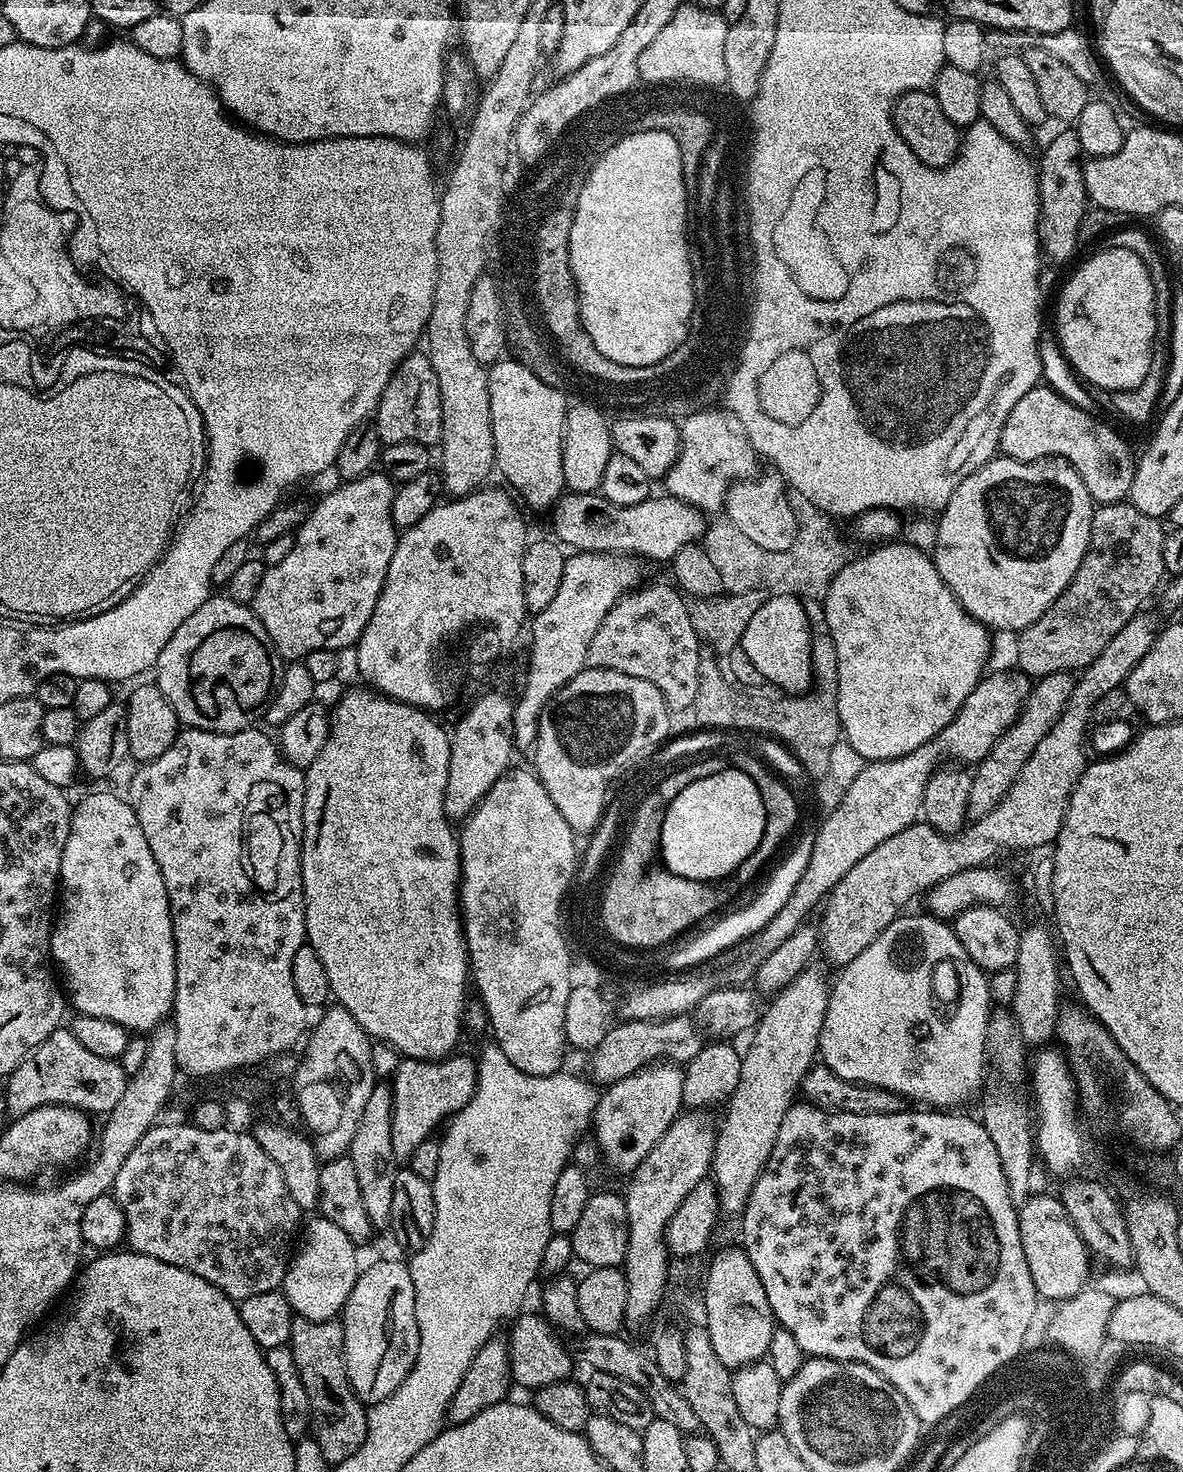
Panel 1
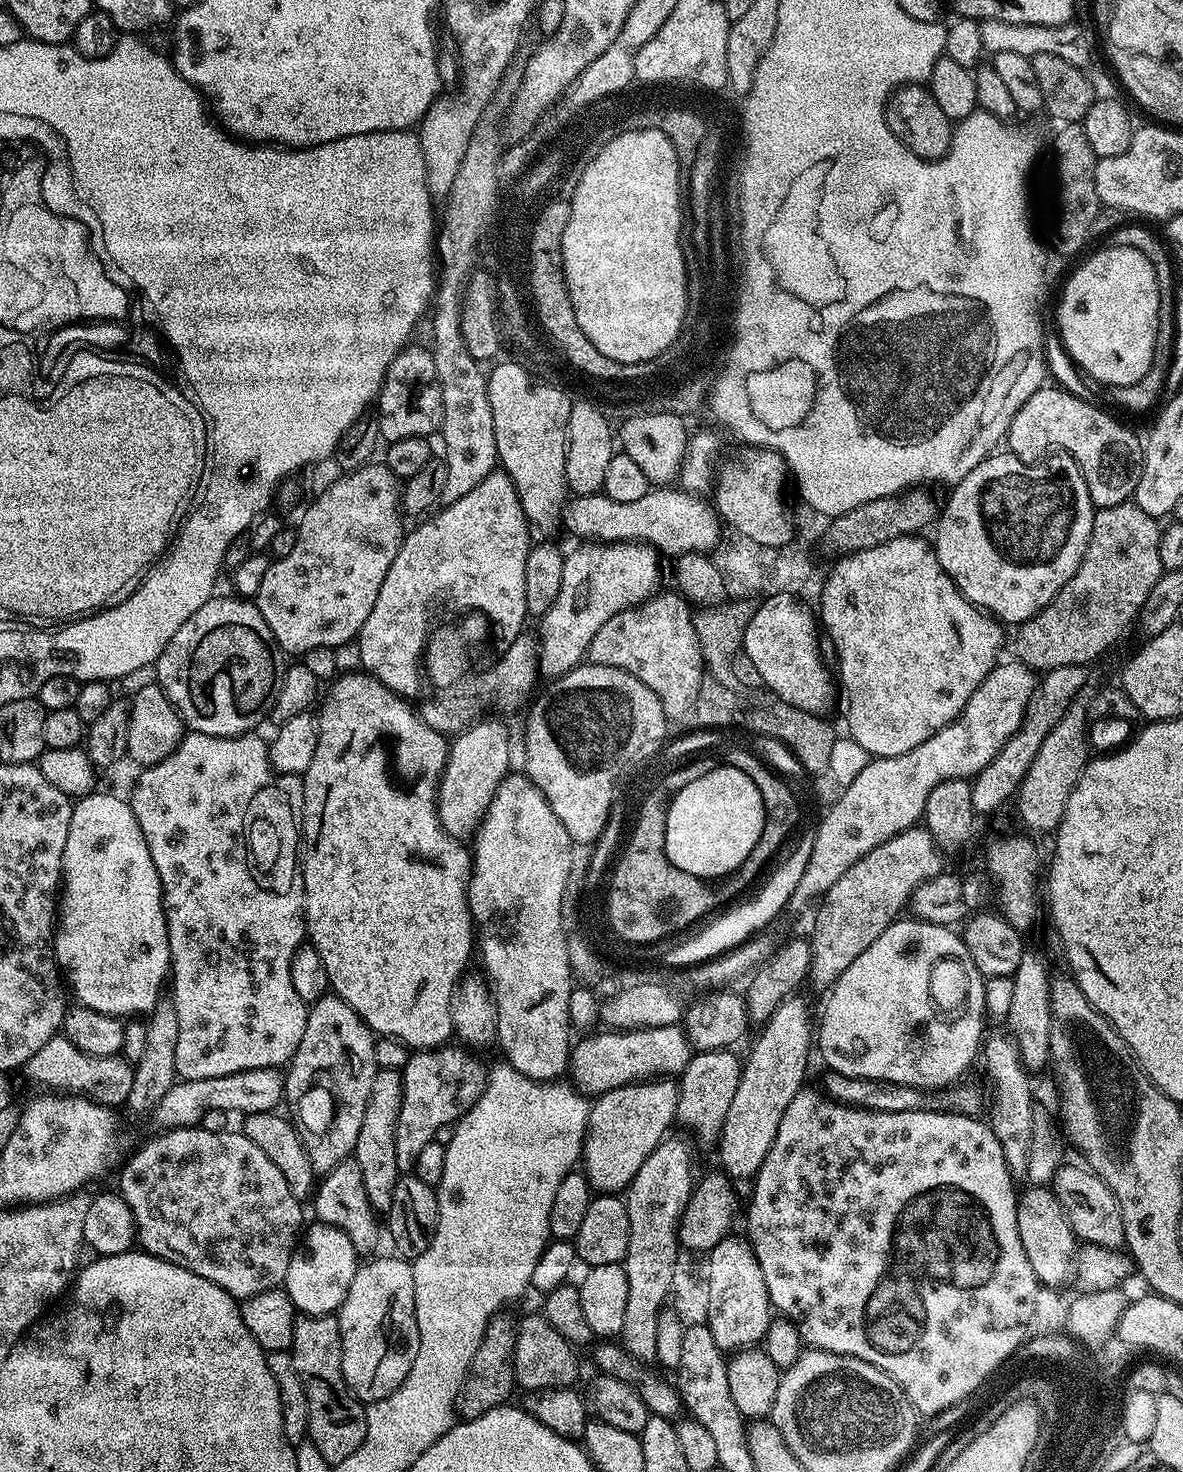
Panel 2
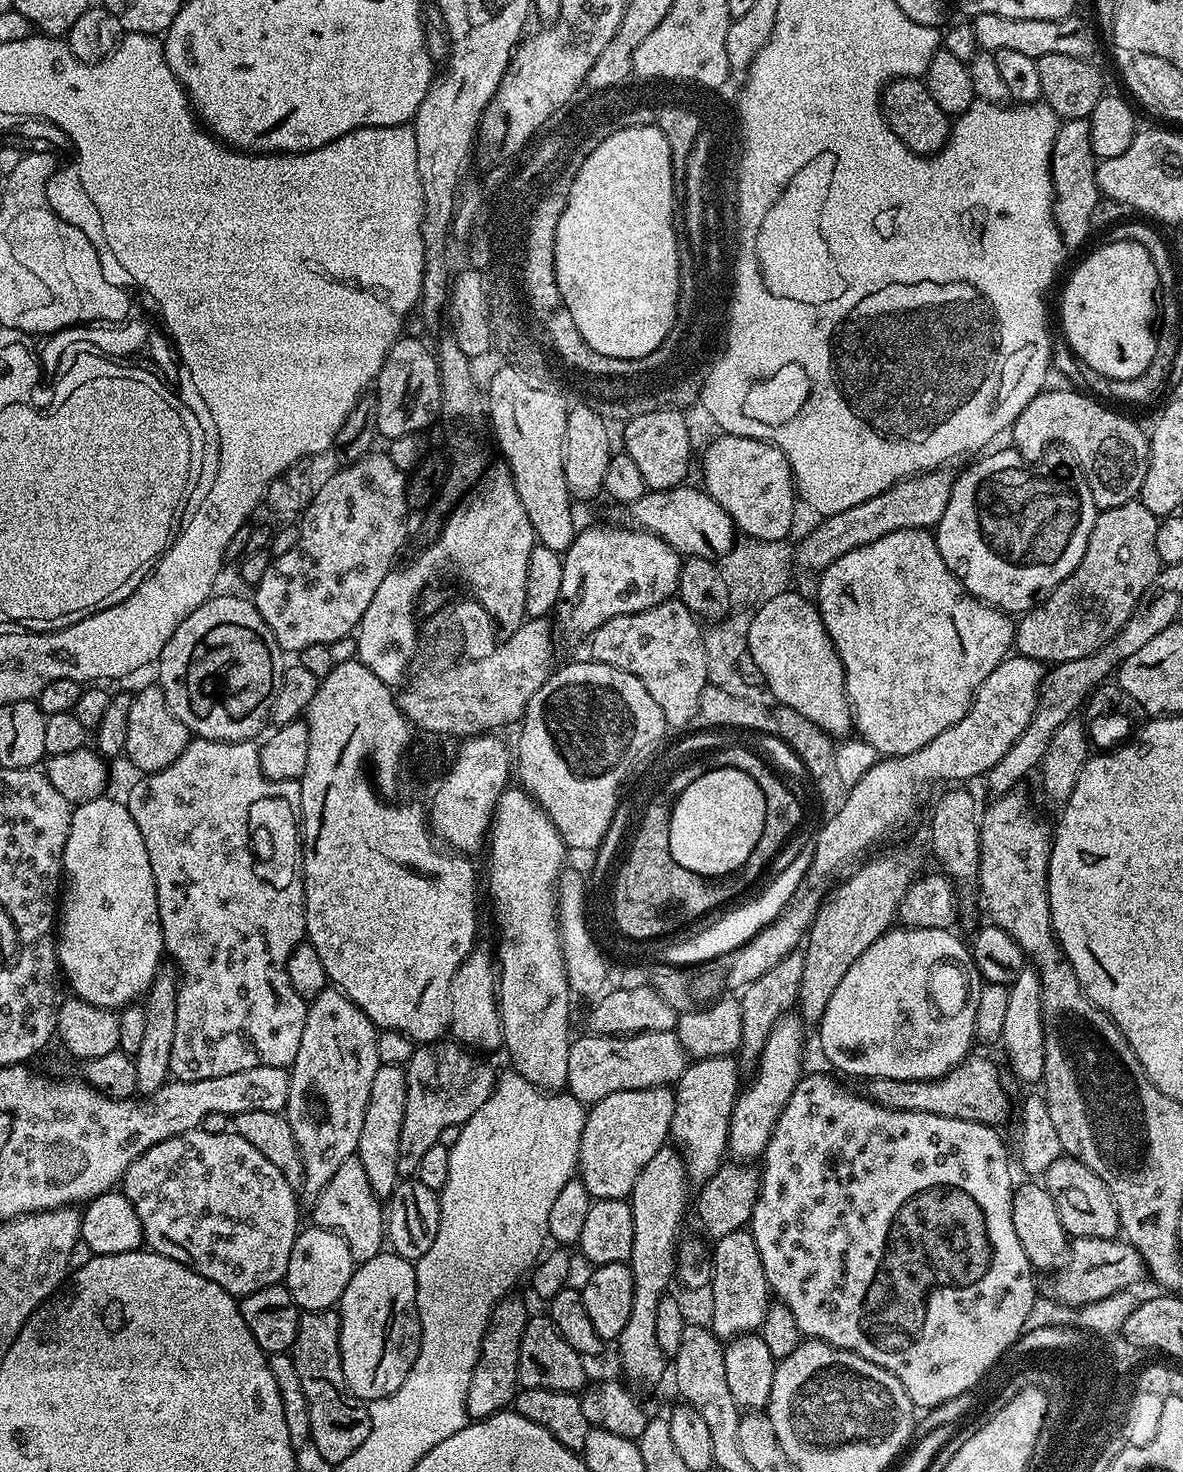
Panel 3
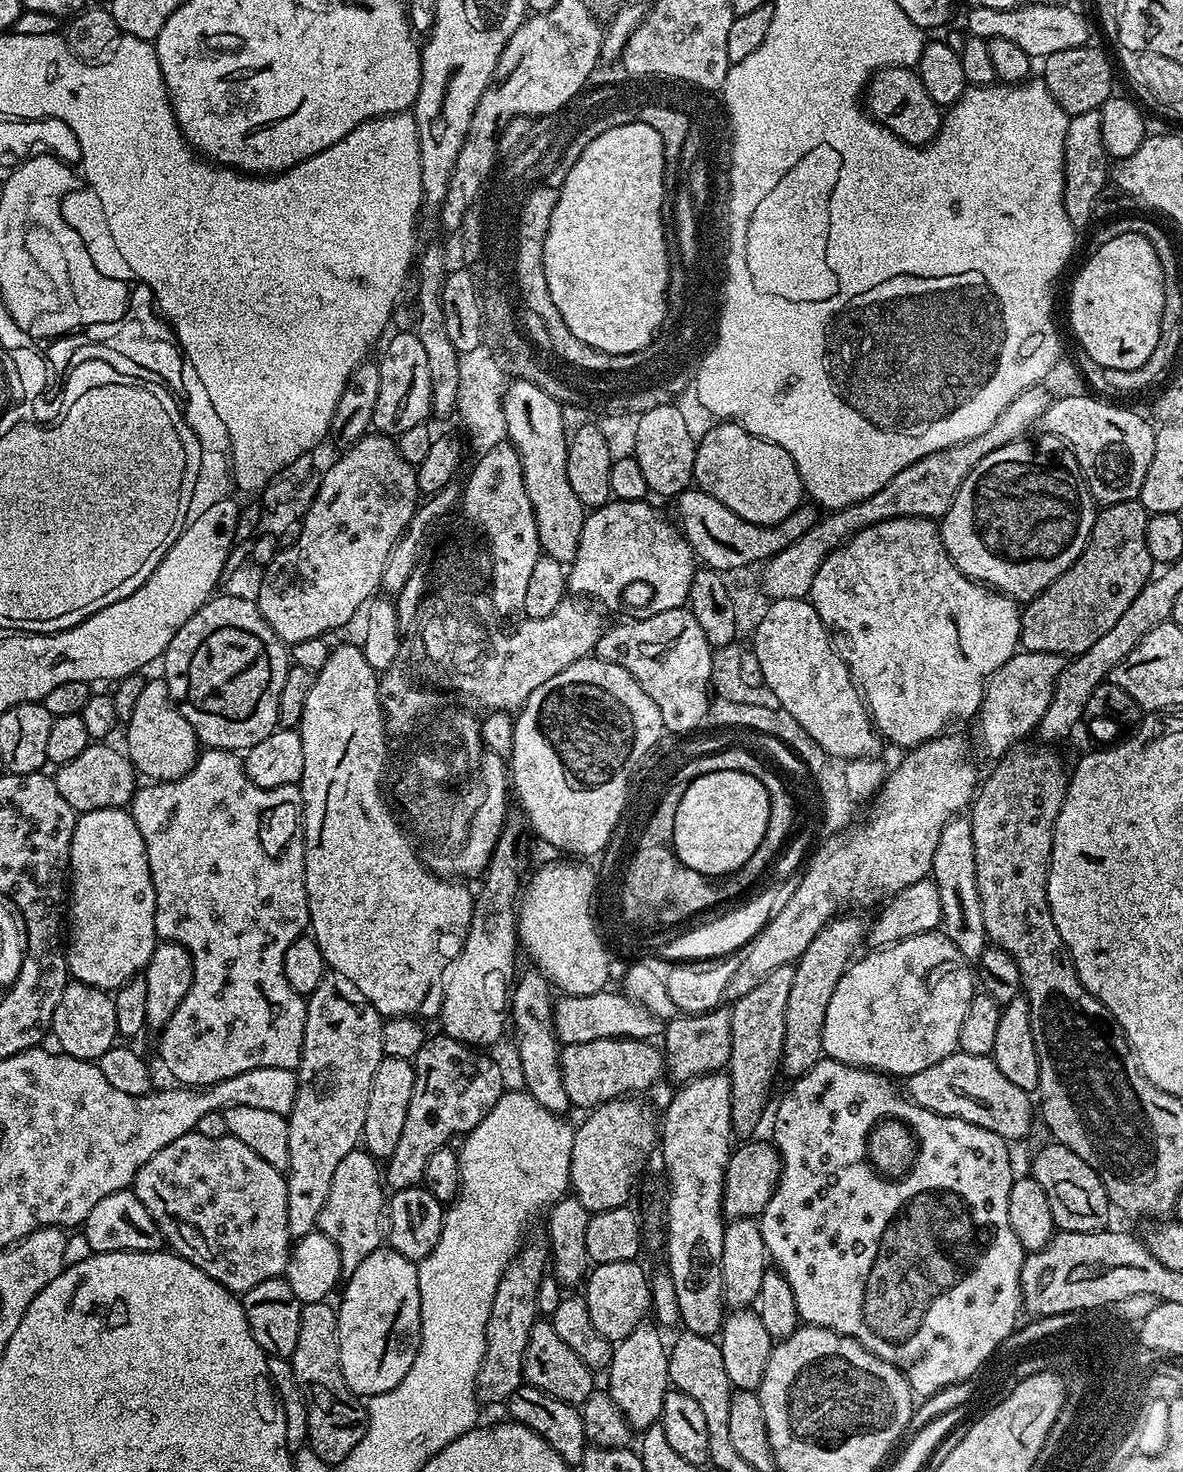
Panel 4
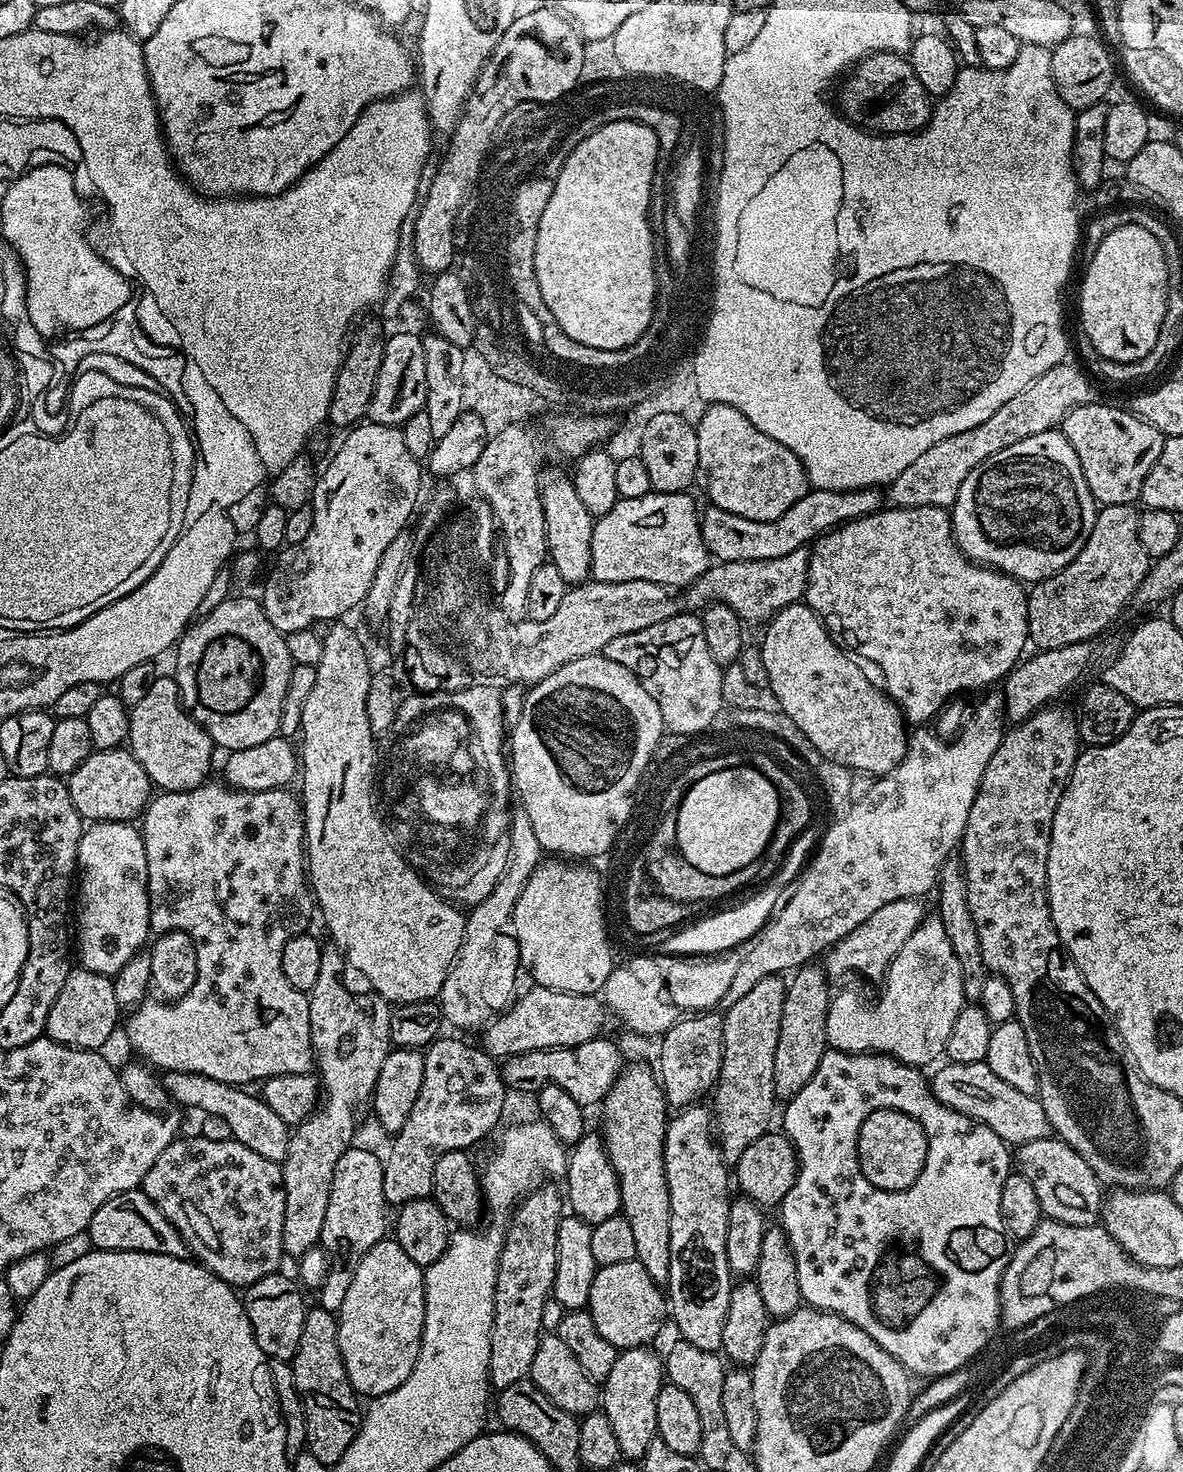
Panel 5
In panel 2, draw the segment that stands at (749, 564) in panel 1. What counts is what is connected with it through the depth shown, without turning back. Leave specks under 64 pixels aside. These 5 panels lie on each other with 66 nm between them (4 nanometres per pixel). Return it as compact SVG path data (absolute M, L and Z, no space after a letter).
M797 501L796 504L792 508L792 521L798 525L797 532L794 539L785 547L763 546L746 534L738 534L731 530L718 538L711 557L721 571L727 597L756 598L790 593L806 602L819 599L827 580L828 570L826 566L822 566L821 560L816 558L813 548L827 537L831 517L804 501Z

